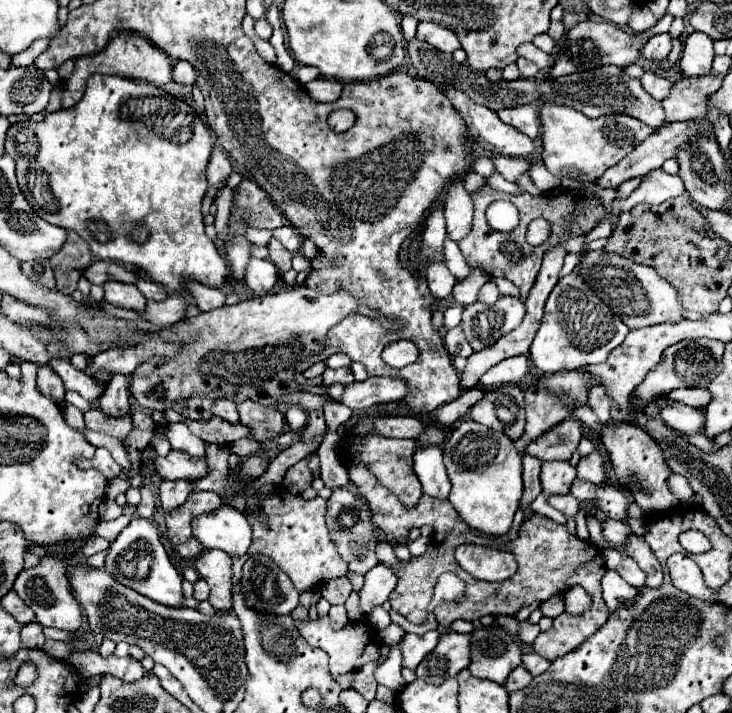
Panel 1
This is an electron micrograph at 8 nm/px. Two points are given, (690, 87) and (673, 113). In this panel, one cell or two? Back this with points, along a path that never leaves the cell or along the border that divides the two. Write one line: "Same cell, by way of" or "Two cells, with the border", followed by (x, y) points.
Same cell, by way of (685, 103)

